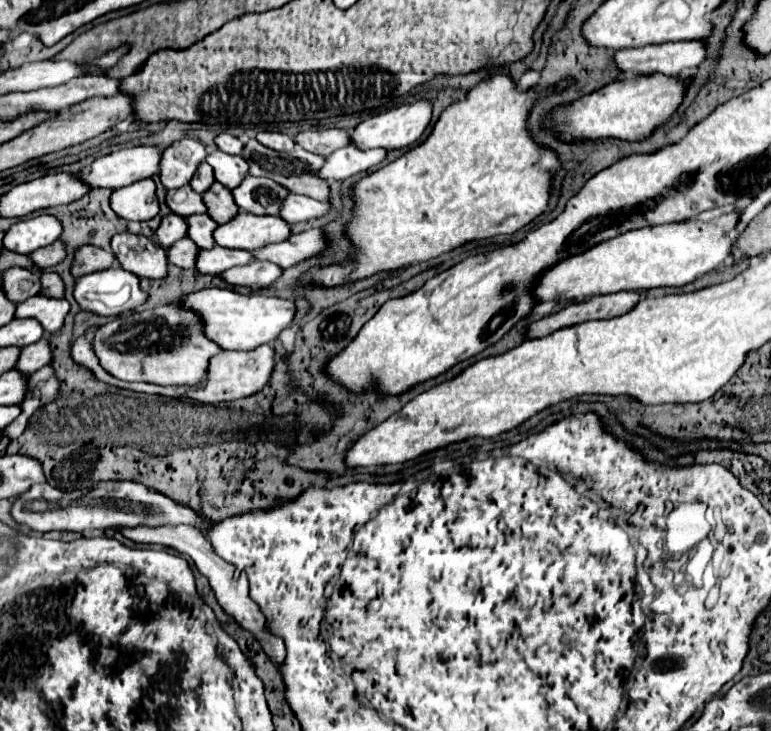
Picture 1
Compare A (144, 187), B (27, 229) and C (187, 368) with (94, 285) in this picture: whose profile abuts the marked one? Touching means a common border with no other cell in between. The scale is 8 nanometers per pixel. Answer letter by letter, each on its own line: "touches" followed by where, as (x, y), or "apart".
A: apart
B: apart
C: touches (123, 312)

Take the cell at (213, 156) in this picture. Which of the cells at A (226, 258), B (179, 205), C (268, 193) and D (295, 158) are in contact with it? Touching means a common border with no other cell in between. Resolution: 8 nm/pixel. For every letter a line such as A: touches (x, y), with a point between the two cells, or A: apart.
A: apart
B: apart
C: touches (240, 183)
D: touches (246, 162)

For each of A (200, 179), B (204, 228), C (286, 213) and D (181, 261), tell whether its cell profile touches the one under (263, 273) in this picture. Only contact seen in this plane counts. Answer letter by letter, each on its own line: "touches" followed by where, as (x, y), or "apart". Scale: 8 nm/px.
A: apart
B: apart
C: apart
D: apart

